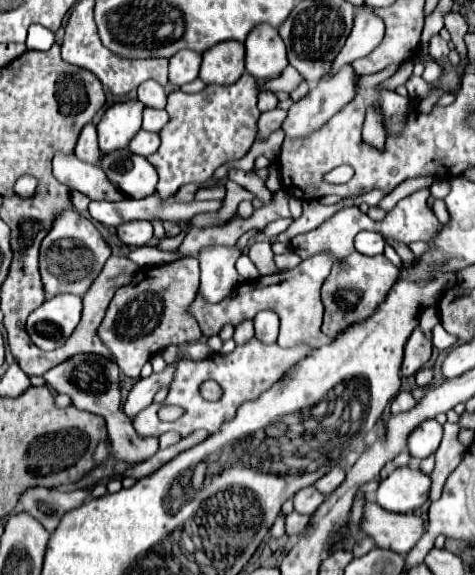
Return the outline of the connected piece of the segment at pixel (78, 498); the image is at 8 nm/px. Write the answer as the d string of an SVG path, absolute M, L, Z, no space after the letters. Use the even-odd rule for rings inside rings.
M36 487L22 493L20 503L32 517L36 517L52 533L58 527L62 515L72 511L74 507L80 507L88 497L90 497L90 489L62 493L46 487Z

